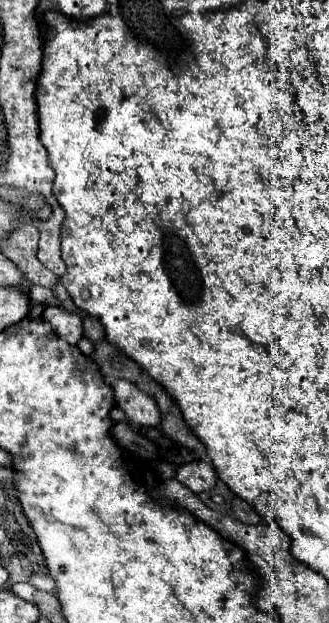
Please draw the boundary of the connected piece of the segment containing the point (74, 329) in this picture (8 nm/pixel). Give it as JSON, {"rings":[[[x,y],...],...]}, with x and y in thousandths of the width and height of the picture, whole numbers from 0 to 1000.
{"rings":[[[155,491],[155,494],[137,494],[131,514],[161,523],[173,543],[191,543],[216,555],[234,555],[234,549],[252,543],[246,510],[234,504],[216,504],[216,501],[198,501],[191,494]]]}

